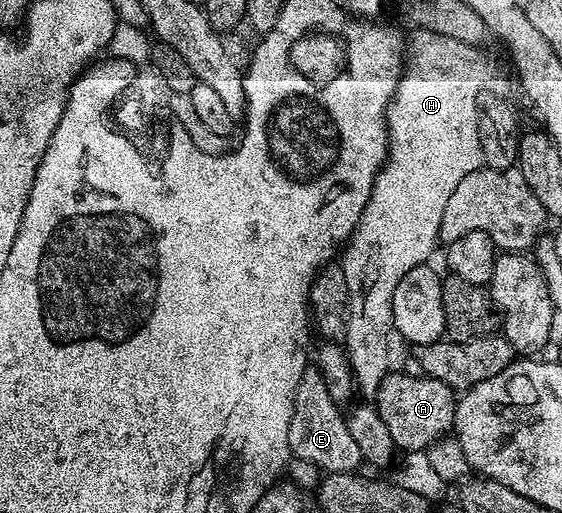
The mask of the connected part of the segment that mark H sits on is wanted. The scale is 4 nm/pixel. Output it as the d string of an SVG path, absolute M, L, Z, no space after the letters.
M425 28L416 32L406 42L403 73L387 105L387 160L375 176L361 219L342 250L341 264L347 284L345 348L351 364L351 380L363 399L374 398L381 379L385 379L392 368L391 345L387 340L393 337L393 291L397 291L397 283L401 283L413 267L432 260L431 252L439 241L439 228L449 195L453 195L457 183L461 183L465 175L483 165L477 124L479 92L487 77L483 51Z

